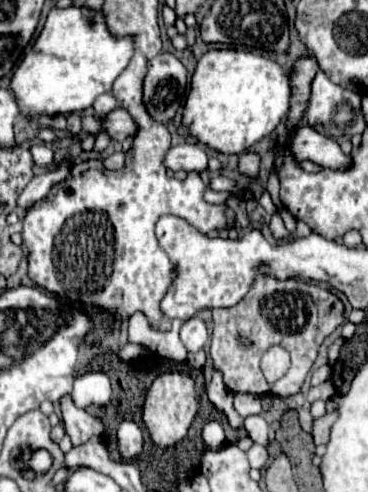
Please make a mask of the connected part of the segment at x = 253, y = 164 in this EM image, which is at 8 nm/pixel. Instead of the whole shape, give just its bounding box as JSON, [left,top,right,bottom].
[239,152,261,178]

